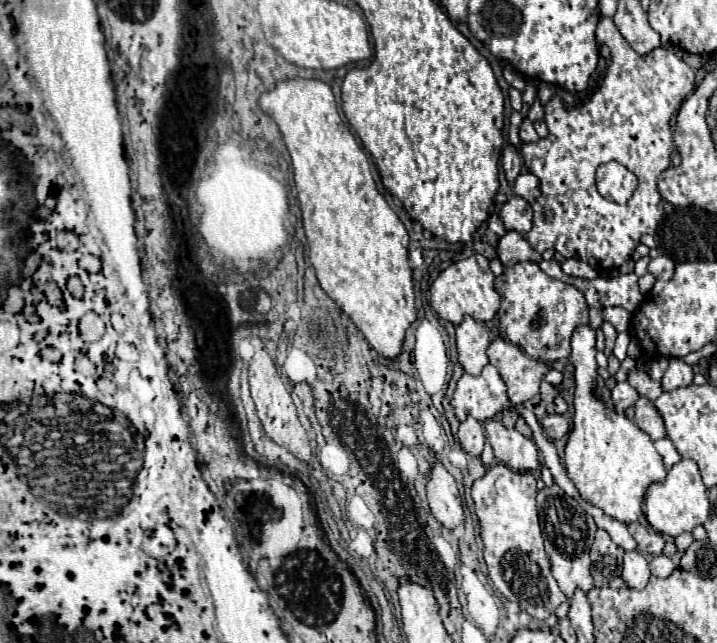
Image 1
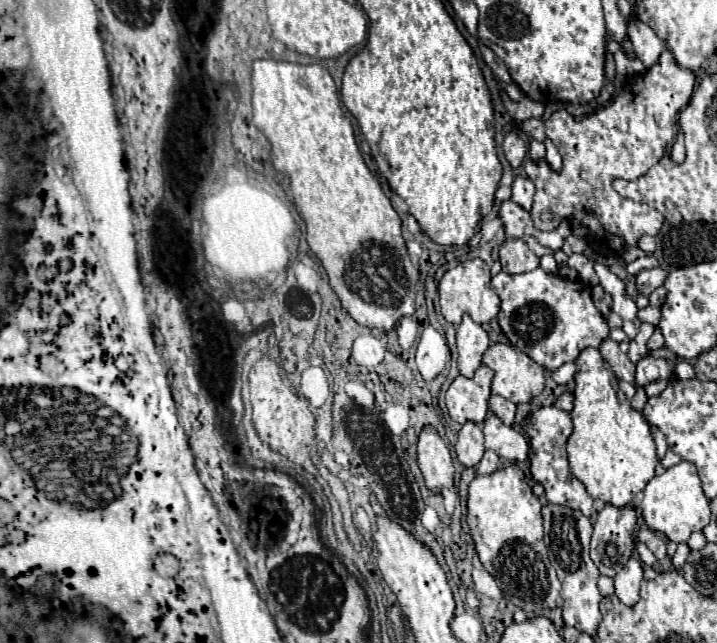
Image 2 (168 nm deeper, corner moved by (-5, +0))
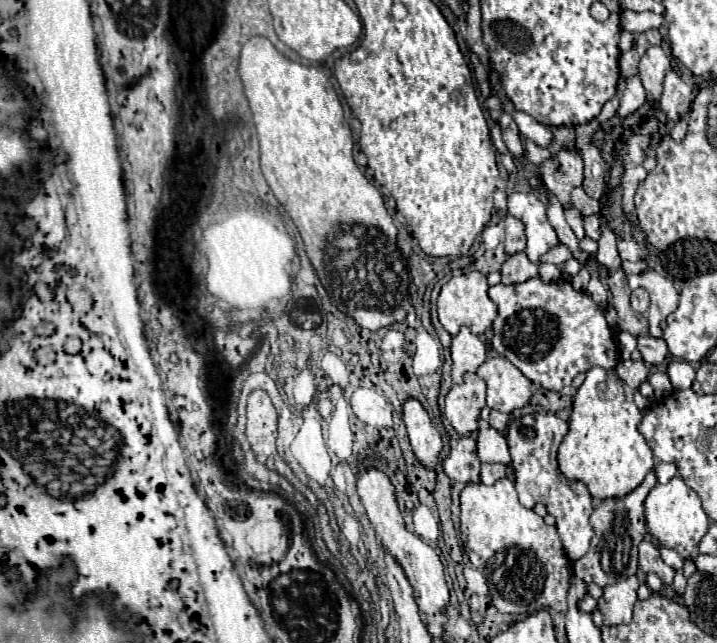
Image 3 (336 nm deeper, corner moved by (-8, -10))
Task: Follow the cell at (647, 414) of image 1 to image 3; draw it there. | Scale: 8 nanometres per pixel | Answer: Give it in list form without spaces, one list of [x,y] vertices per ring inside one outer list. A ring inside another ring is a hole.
[[[649,472],[641,488],[633,490],[629,496],[621,500],[603,500],[591,514],[591,526],[595,530],[595,536],[591,540],[589,552],[577,560],[575,572],[581,576],[585,582],[595,582],[601,588],[611,586],[619,580],[625,580],[637,572],[637,546],[645,536],[645,512],[643,512],[643,502],[649,494],[649,490],[657,484],[657,474]]]

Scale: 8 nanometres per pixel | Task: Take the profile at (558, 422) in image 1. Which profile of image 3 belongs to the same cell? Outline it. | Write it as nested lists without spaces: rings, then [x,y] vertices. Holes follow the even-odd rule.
[[[527,414],[519,420],[513,420],[507,428],[507,440],[511,450],[511,466],[515,470],[515,486],[519,500],[525,508],[533,508],[537,502],[547,506],[547,512],[557,520],[557,532],[563,540],[565,552],[569,558],[579,560],[587,550],[593,538],[593,528],[589,516],[593,512],[593,502],[583,482],[565,480],[559,472],[557,452],[561,440],[569,432],[569,424],[555,414]]]

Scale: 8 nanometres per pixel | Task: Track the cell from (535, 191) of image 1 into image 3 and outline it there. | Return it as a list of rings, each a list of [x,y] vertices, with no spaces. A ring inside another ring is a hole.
[[[513,192],[509,196],[509,214],[525,224],[529,260],[539,262],[539,256],[559,244],[557,234],[545,220],[545,204],[533,192]]]

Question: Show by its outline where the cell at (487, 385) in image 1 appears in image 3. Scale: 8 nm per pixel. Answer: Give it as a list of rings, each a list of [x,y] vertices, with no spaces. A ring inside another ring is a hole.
[[[465,374],[463,384],[455,384],[445,398],[445,418],[461,434],[475,432],[481,410],[485,408],[485,380],[477,374]]]

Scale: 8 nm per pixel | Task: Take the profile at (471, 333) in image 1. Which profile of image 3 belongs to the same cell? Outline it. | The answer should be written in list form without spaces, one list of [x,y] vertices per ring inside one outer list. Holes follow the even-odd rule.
[[[467,326],[453,336],[451,344],[451,358],[453,358],[453,380],[461,384],[465,372],[477,372],[477,368],[487,358],[487,346],[475,336]]]

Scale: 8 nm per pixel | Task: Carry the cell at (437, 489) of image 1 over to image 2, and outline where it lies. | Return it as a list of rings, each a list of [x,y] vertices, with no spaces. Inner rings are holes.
[[[422,426],[418,434],[416,454],[418,454],[418,466],[430,490],[440,492],[440,488],[444,486],[452,488],[454,482],[452,456],[446,442],[438,436],[438,432],[432,426]]]

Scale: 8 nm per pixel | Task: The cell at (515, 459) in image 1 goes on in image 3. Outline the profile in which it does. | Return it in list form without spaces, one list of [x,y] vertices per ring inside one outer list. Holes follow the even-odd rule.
[[[485,420],[479,424],[479,436],[477,436],[477,454],[481,462],[499,462],[499,464],[511,464],[511,452],[507,444],[507,436],[497,432],[493,426],[489,426]]]

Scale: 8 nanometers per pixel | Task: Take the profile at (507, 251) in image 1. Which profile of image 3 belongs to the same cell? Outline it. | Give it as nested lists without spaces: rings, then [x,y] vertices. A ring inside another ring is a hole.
[[[517,252],[509,256],[501,268],[503,284],[519,284],[529,278],[538,277],[539,264],[533,264],[525,252]]]

